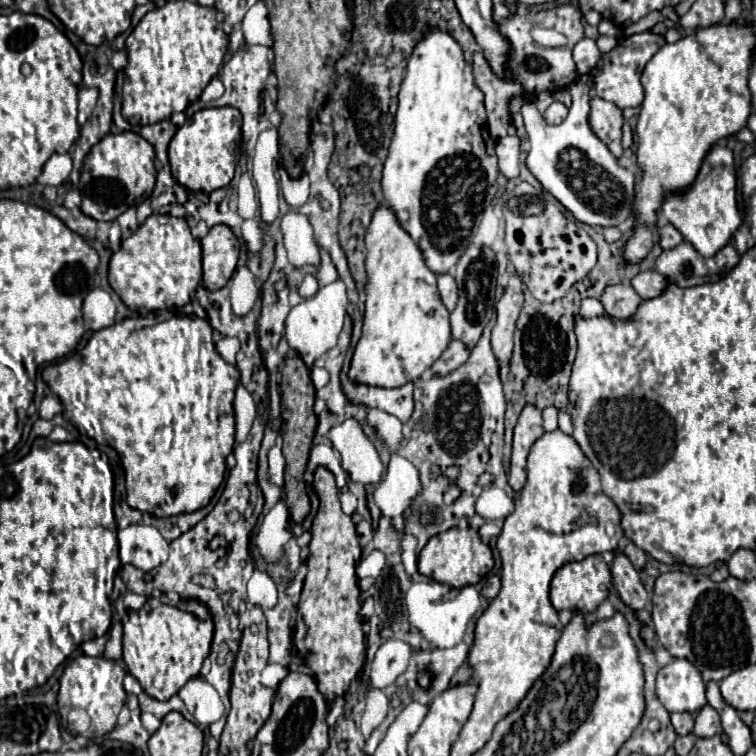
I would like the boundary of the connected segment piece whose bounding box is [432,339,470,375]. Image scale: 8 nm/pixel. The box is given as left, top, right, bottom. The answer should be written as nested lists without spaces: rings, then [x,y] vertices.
[[[452,339],[450,345],[448,345],[448,349],[446,349],[446,351],[440,355],[440,359],[432,365],[432,371],[434,371],[436,375],[446,375],[446,373],[458,369],[458,367],[468,359],[468,355],[470,355],[468,347],[464,347],[464,343],[456,343],[456,339]]]

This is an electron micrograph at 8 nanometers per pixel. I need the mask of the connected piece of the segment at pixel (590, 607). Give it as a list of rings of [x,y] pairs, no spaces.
[[[590,555],[584,561],[578,563],[566,563],[564,567],[560,567],[550,583],[550,601],[554,605],[556,611],[584,611],[584,613],[592,613],[598,609],[598,605],[606,599],[606,591],[604,587],[610,585],[610,569],[604,563],[604,559],[600,555]]]

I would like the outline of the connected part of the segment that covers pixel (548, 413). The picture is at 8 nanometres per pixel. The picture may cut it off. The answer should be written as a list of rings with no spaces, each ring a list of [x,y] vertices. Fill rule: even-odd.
[[[554,407],[544,409],[544,431],[556,431],[558,429],[558,411]]]

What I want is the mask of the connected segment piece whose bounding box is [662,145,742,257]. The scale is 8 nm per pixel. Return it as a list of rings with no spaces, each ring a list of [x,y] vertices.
[[[714,145],[706,155],[694,185],[684,193],[670,195],[662,205],[662,213],[704,257],[712,257],[726,247],[742,223],[736,203],[736,171],[732,151],[724,145]]]

